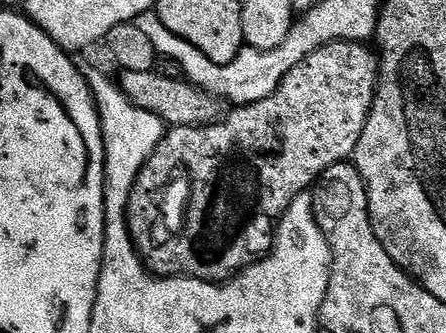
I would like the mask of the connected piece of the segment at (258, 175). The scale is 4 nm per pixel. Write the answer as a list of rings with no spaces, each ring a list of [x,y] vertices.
[[[329,42],[324,48],[312,52],[312,56],[308,56],[303,62],[296,64],[296,68],[292,68],[292,72],[288,72],[288,76],[284,76],[284,80],[276,88],[276,92],[272,92],[272,96],[247,106],[234,106],[227,118],[225,115],[221,120],[212,122],[208,126],[176,126],[167,133],[160,149],[173,156],[180,164],[188,164],[193,175],[194,197],[192,204],[189,205],[186,218],[186,238],[181,243],[180,267],[182,266],[183,275],[197,276],[205,278],[208,282],[221,284],[241,274],[247,266],[262,261],[273,250],[276,224],[281,222],[294,197],[297,194],[307,193],[329,166],[334,166],[337,162],[345,162],[353,155],[356,144],[364,132],[366,118],[374,103],[374,93],[378,87],[379,61],[379,55],[369,45],[360,42]]]

